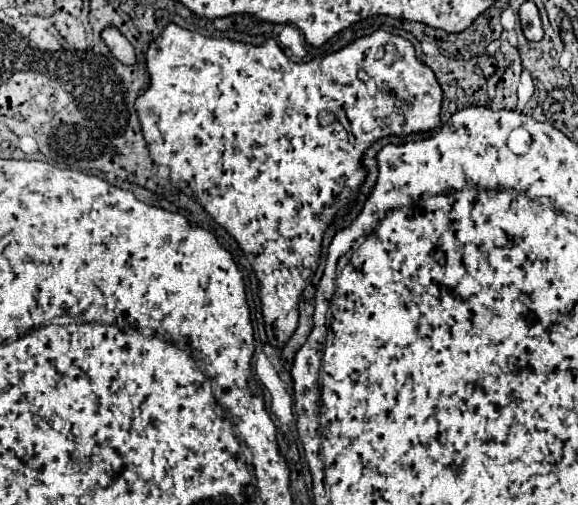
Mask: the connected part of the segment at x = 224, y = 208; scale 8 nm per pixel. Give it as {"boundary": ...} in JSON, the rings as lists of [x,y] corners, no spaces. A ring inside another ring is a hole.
{"boundary":[[[169,23],[165,27],[165,33],[161,37],[157,37],[149,51],[147,51],[147,71],[151,75],[151,85],[149,89],[135,101],[135,109],[143,127],[143,135],[149,143],[149,151],[155,163],[159,165],[167,165],[171,169],[171,183],[183,191],[185,195],[193,197],[197,203],[201,203],[205,207],[205,211],[223,227],[227,229],[235,241],[239,243],[239,247],[243,249],[247,261],[251,263],[261,291],[261,309],[263,309],[263,317],[265,317],[265,329],[267,329],[267,337],[273,345],[281,347],[287,343],[287,339],[293,335],[293,331],[297,329],[297,303],[301,297],[301,291],[307,287],[309,283],[309,275],[315,273],[317,265],[319,265],[319,255],[321,255],[321,239],[323,239],[323,231],[329,227],[329,223],[333,219],[339,217],[339,213],[345,213],[363,179],[365,179],[365,169],[361,167],[361,155],[363,151],[377,139],[387,137],[387,135],[411,135],[417,131],[429,131],[435,129],[441,121],[439,121],[439,109],[441,109],[441,87],[433,75],[433,71],[423,65],[417,57],[415,57],[415,49],[413,45],[399,37],[399,35],[391,35],[387,31],[375,31],[369,37],[361,37],[357,41],[353,41],[351,45],[343,47],[341,51],[327,55],[319,61],[309,61],[309,63],[293,63],[281,49],[279,45],[269,39],[267,43],[255,47],[255,45],[245,45],[245,43],[235,43],[229,39],[205,39],[199,33],[187,31],[177,27],[175,23]],[[321,111],[331,111],[335,115],[335,121],[327,127],[319,125],[317,115]]]}

